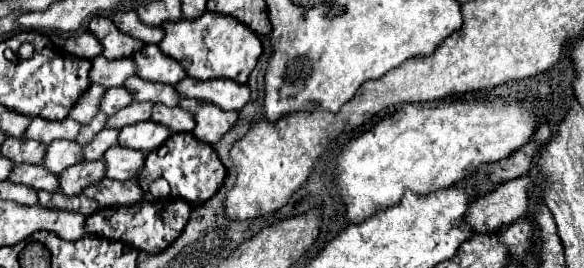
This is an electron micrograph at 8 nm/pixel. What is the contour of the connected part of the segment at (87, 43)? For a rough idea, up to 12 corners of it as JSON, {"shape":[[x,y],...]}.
{"shape":[[90,32],[64,38],[66,52],[86,54],[92,60],[102,54],[100,42]]}

